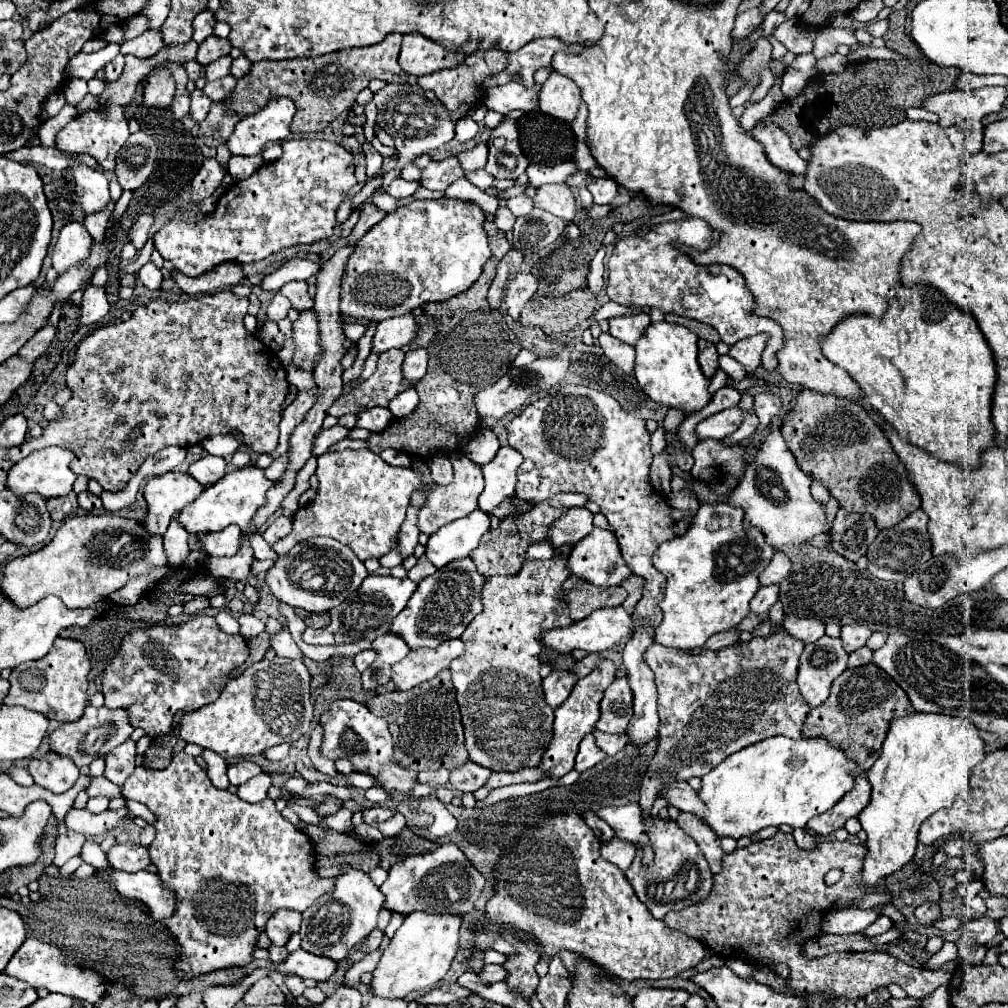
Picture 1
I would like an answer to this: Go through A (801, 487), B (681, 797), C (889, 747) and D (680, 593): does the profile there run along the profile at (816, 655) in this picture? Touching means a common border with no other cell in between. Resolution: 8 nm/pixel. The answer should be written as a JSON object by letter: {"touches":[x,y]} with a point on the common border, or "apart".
{"A":"apart","B":"apart","C":"apart","D":"apart"}

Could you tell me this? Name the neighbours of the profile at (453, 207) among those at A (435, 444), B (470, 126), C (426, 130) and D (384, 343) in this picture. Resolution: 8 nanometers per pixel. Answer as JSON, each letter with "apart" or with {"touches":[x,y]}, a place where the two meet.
{"A":{"touches":[476,278]},"B":"apart","C":"apart","D":{"touches":[394,316]}}

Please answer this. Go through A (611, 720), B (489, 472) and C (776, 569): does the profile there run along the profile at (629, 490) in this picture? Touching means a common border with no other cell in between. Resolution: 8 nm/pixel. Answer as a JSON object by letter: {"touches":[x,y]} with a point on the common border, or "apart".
{"A":{"touches":[632,702]},"B":{"touches":[518,466]},"C":"apart"}

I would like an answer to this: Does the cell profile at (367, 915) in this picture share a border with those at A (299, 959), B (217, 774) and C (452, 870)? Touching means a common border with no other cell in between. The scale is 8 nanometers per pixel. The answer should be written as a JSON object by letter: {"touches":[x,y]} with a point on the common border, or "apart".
{"A":{"touches":[318,954]},"B":"apart","C":{"touches":[384,896]}}

